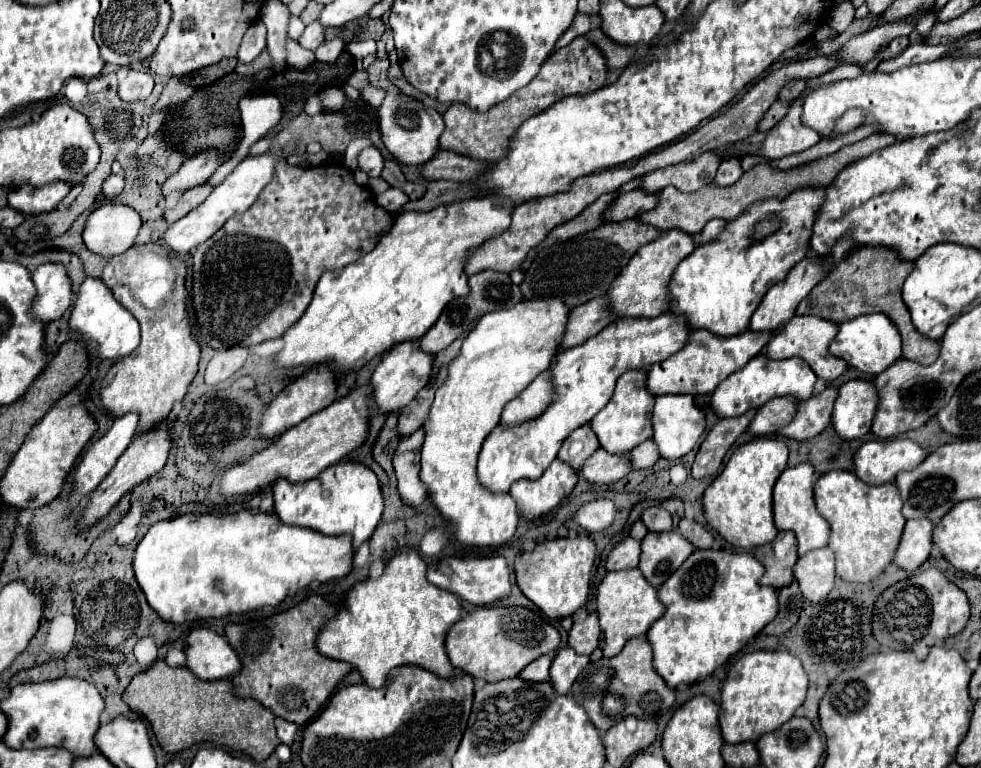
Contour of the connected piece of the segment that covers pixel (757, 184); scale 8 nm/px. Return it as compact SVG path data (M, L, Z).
M874 133L854 145L848 145L848 147L842 147L838 153L832 153L832 155L826 155L826 157L820 157L816 161L810 161L810 163L804 163L804 165L798 165L794 169L776 169L770 165L770 159L764 159L762 163L758 163L756 167L752 167L750 171L746 171L734 185L728 185L728 187L720 187L716 183L708 183L704 187L700 187L698 191L694 193L682 193L678 191L676 187L666 187L660 191L660 199L656 203L654 209L642 213L640 217L636 217L640 223L648 223L652 225L654 229L658 229L660 233L662 231L668 231L668 229L680 229L688 235L696 235L704 229L704 225L710 221L710 219L726 219L726 221L732 221L736 217L740 217L750 205L758 203L758 201L766 201L766 199L784 199L788 197L790 193L798 191L798 189L804 189L804 187L822 187L824 183L828 183L830 179L834 179L836 171L840 171L840 167L852 163L852 159L860 159L864 155L870 155L872 151L884 147L884 145L890 145L894 143L896 139L888 139L888 135L880 135L880 133Z

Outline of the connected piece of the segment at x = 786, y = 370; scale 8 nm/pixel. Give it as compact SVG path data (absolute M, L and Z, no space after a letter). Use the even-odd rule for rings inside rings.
M756 355L756 359L750 359L744 369L732 373L724 379L724 383L720 383L720 387L716 387L710 405L718 417L738 417L748 409L762 407L774 397L794 397L796 401L806 401L812 397L812 385L816 379L814 371L802 359L770 361L764 359L764 355Z

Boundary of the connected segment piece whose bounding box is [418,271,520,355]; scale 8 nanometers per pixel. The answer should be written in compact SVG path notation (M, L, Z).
M482 271L476 273L468 279L468 287L470 293L466 297L454 299L452 303L448 303L448 307L444 307L440 319L436 321L436 325L428 331L428 335L424 335L418 345L424 353L438 353L442 349L446 349L454 339L458 337L466 337L468 331L472 331L472 327L476 325L476 321L492 311L500 311L500 309L510 309L516 303L520 303L520 289L510 281L510 277L506 273L498 273L498 271Z

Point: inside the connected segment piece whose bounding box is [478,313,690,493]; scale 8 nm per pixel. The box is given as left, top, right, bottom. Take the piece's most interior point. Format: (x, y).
(585, 376)

